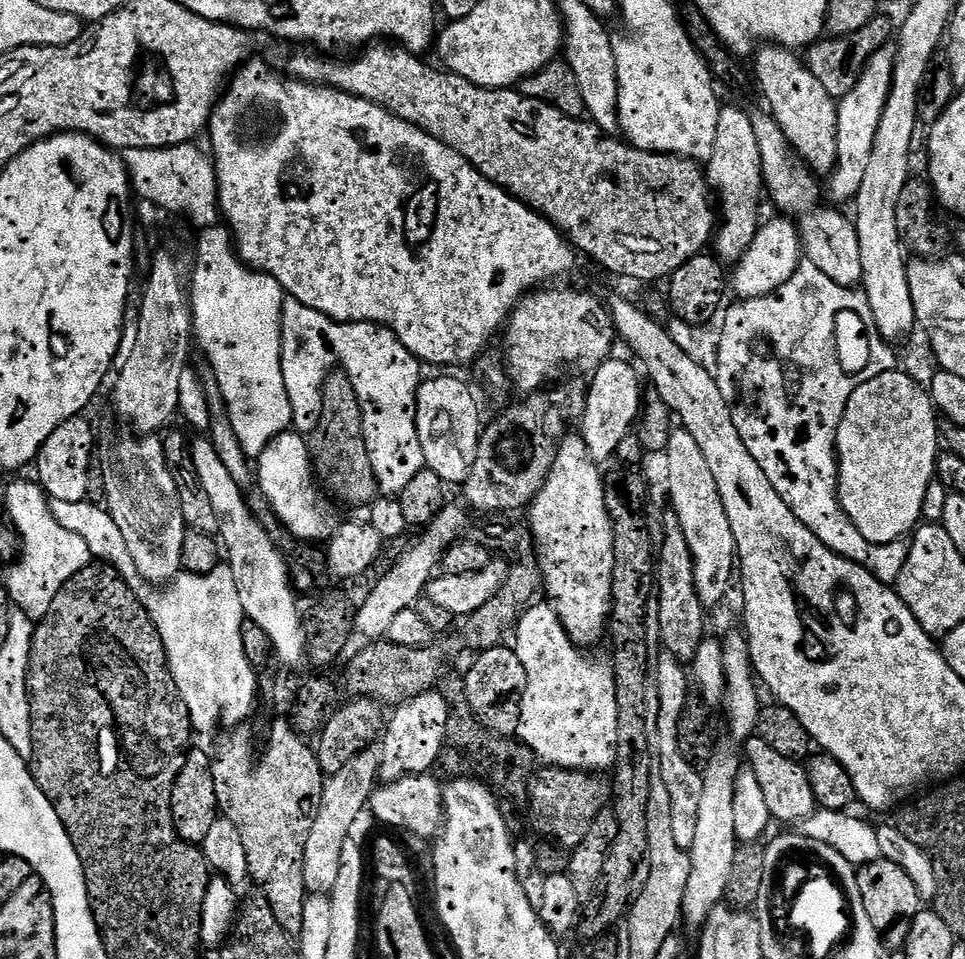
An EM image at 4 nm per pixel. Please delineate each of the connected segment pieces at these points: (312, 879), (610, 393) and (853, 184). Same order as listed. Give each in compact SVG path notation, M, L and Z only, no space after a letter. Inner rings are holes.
M365 750L359 752L354 758L350 758L350 762L346 762L346 766L342 766L342 770L338 770L337 772L331 773L324 781L324 793L322 794L322 802L320 803L320 809L318 810L318 814L314 818L314 826L310 830L310 838L306 838L306 854L304 855L304 882L308 887L309 893L312 894L328 894L331 893L332 887L334 886L334 882L338 882L338 870L340 869L340 859L342 858L342 846L346 842L346 838L351 834L352 829L357 827L359 818L363 812L366 812L366 809L369 807L370 801L372 799L373 792L376 791L378 787L378 773L380 771L380 762L379 759L374 755L371 756L371 751Z
M616 359L605 360L591 373L592 385L586 391L586 403L582 409L582 435L589 454L597 462L611 461L615 457L618 446L633 431L636 417L640 415L641 373L636 373L626 361Z
M885 46L879 48L870 58L870 62L866 62L866 66L862 70L862 74L858 78L858 82L854 86L854 90L850 90L850 94L839 97L838 100L838 150L836 151L836 167L832 169L827 177L828 190L826 186L826 196L832 199L831 203L836 206L844 206L842 204L855 201L858 190L862 186L862 178L866 175L866 166L870 166L870 154L874 154L874 138L878 134L878 126L882 122L882 114L884 107L888 101L888 95L892 89L892 75L894 74L894 66L896 65L896 48Z

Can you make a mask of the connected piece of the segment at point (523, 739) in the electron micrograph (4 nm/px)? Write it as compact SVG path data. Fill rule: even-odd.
M543 603L529 608L514 629L514 647L522 666L526 666L528 679L528 689L522 698L522 714L516 736L520 743L532 751L541 765L571 768L574 772L589 774L607 773L616 767L618 750L618 702L612 669L607 663L599 664L598 661L583 656L580 653L583 651L561 626L560 615L555 608L551 603Z

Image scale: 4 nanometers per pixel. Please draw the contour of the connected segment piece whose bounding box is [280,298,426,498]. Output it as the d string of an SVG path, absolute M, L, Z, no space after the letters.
M288 298L284 302L282 314L282 378L286 382L286 394L292 407L292 428L301 434L311 434L322 418L324 405L324 383L328 373L333 371L332 359L336 359L339 367L352 380L354 390L358 394L358 402L364 419L364 437L366 450L370 454L370 462L374 466L376 487L385 497L399 497L400 491L426 467L422 446L418 438L416 425L416 395L420 390L421 361L417 360L400 339L389 330L378 324L341 324L331 320L326 314L306 306L302 302Z

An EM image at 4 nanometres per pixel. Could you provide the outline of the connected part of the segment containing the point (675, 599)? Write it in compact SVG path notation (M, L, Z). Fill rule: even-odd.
M672 510L664 516L664 541L658 544L656 562L656 591L654 603L658 606L658 626L663 649L681 662L691 662L698 654L706 638L704 615L706 609L698 598L694 582L694 558L690 554L690 542L682 534L682 526Z

